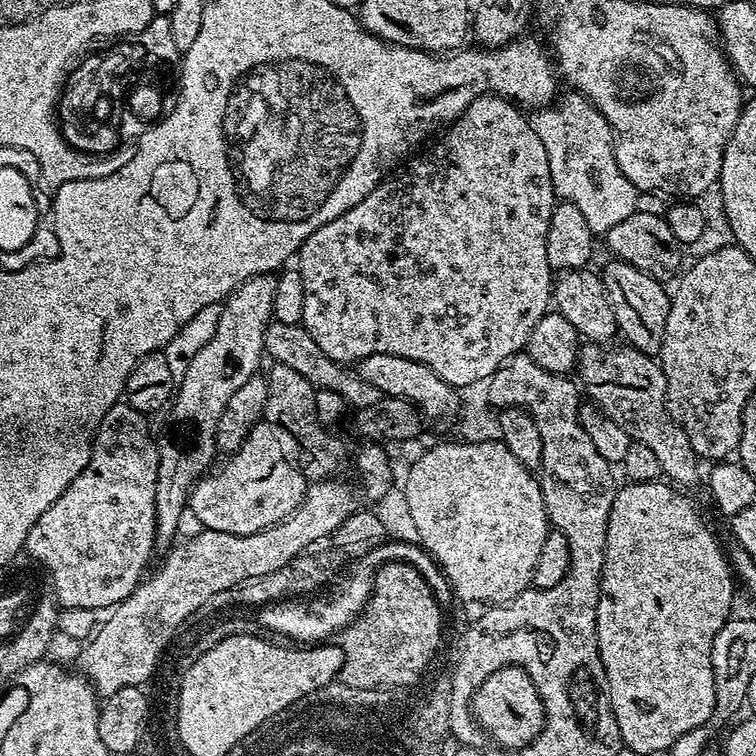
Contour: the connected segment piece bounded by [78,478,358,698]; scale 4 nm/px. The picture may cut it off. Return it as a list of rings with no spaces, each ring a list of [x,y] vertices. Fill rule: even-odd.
[[[339,479],[318,480],[307,485],[304,493],[304,501],[288,517],[286,522],[271,524],[268,528],[254,534],[222,534],[218,530],[205,528],[197,531],[197,536],[189,538],[185,544],[177,543],[167,553],[164,565],[156,573],[149,575],[141,582],[124,601],[115,605],[110,622],[98,630],[91,640],[83,645],[80,652],[79,671],[83,673],[89,684],[96,689],[101,697],[112,696],[123,688],[139,688],[140,681],[148,676],[155,664],[157,652],[161,645],[169,641],[168,631],[176,628],[180,621],[185,621],[184,616],[192,612],[205,596],[216,592],[216,589],[224,588],[235,580],[243,579],[243,576],[257,577],[260,574],[273,573],[281,570],[292,559],[301,553],[309,551],[319,540],[324,540],[337,533],[339,527],[352,513],[357,511],[356,492],[348,484],[339,484]]]

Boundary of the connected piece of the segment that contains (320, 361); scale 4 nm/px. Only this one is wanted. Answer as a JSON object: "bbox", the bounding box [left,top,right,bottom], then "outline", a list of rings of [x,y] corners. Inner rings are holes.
{"bbox":[264,324,382,410],"outline":[[[269,324],[264,339],[264,350],[269,357],[273,356],[271,359],[275,363],[290,366],[290,370],[298,370],[298,374],[302,374],[302,378],[306,378],[306,382],[310,382],[313,388],[334,390],[334,394],[339,394],[349,409],[359,410],[366,406],[374,406],[374,402],[381,398],[382,393],[378,386],[366,382],[366,378],[362,378],[347,363],[332,360],[322,354],[318,342],[314,342],[314,338],[310,338],[308,331],[300,324]]]}

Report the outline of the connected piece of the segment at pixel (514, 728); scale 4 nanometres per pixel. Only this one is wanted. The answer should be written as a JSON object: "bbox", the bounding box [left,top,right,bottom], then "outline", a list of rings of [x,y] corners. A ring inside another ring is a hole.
{"bbox":[470,667,545,748],"outline":[[[503,667],[483,680],[475,692],[470,710],[475,723],[492,733],[499,747],[521,748],[530,745],[544,729],[545,708],[533,680],[522,667]]]}

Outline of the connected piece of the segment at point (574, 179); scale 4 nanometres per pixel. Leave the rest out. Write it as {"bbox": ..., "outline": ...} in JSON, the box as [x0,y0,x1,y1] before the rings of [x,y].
{"bbox":[530,95,637,234],"outline":[[[571,95],[564,101],[535,109],[530,119],[534,132],[542,138],[542,146],[546,146],[546,160],[550,162],[550,178],[557,197],[578,206],[594,234],[606,234],[637,211],[636,187],[618,166],[610,122],[585,96]]]}

